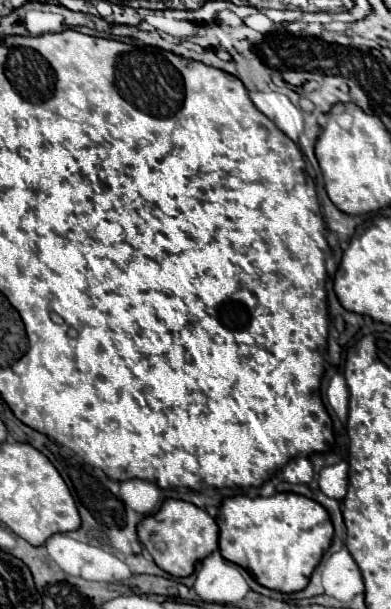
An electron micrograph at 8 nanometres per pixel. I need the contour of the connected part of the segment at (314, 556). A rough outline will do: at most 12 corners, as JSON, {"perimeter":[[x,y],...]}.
{"perimeter":[[291,492],[223,498],[221,556],[277,592],[303,590],[333,538]]}

